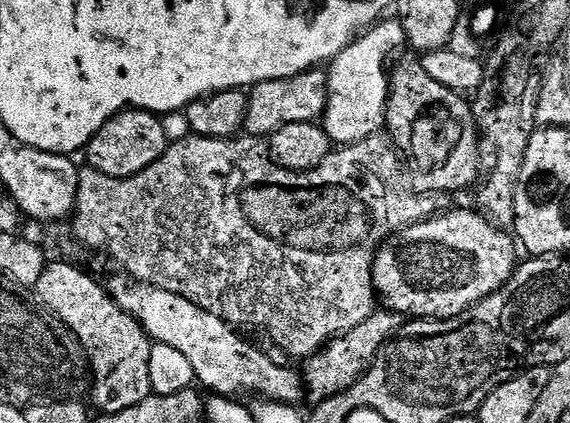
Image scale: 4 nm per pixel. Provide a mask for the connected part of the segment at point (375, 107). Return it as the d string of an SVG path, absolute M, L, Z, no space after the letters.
M385 18L376 26L362 32L328 65L329 97L323 127L334 145L358 144L369 136L378 135L385 128L391 75L389 60L396 61L402 55L400 52L406 51L406 48L407 41L401 21Z

